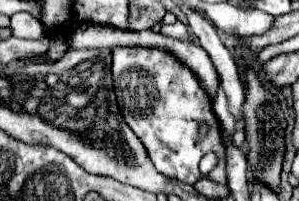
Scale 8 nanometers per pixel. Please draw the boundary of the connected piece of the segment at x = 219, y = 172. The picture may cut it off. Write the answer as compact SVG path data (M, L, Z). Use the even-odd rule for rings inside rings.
M117 46L117 48L113 48L113 68L111 68L111 72L113 72L119 110L125 118L125 122L129 124L129 128L135 132L135 136L147 148L147 154L149 154L153 166L161 174L165 174L167 178L175 178L179 182L185 182L185 184L195 184L197 180L203 178L203 174L199 170L199 160L207 152L215 152L217 154L217 166L207 176L217 184L227 184L227 178L225 178L225 148L223 148L223 142L221 142L219 122L213 114L211 98L205 94L205 90L201 88L201 84L197 82L197 78L193 76L193 72L189 68L185 68L179 60L175 60L173 56L169 56L167 52L163 52L159 48L121 48L121 46ZM201 122L205 122L209 126L209 136L205 136L205 138L199 136L199 124Z

